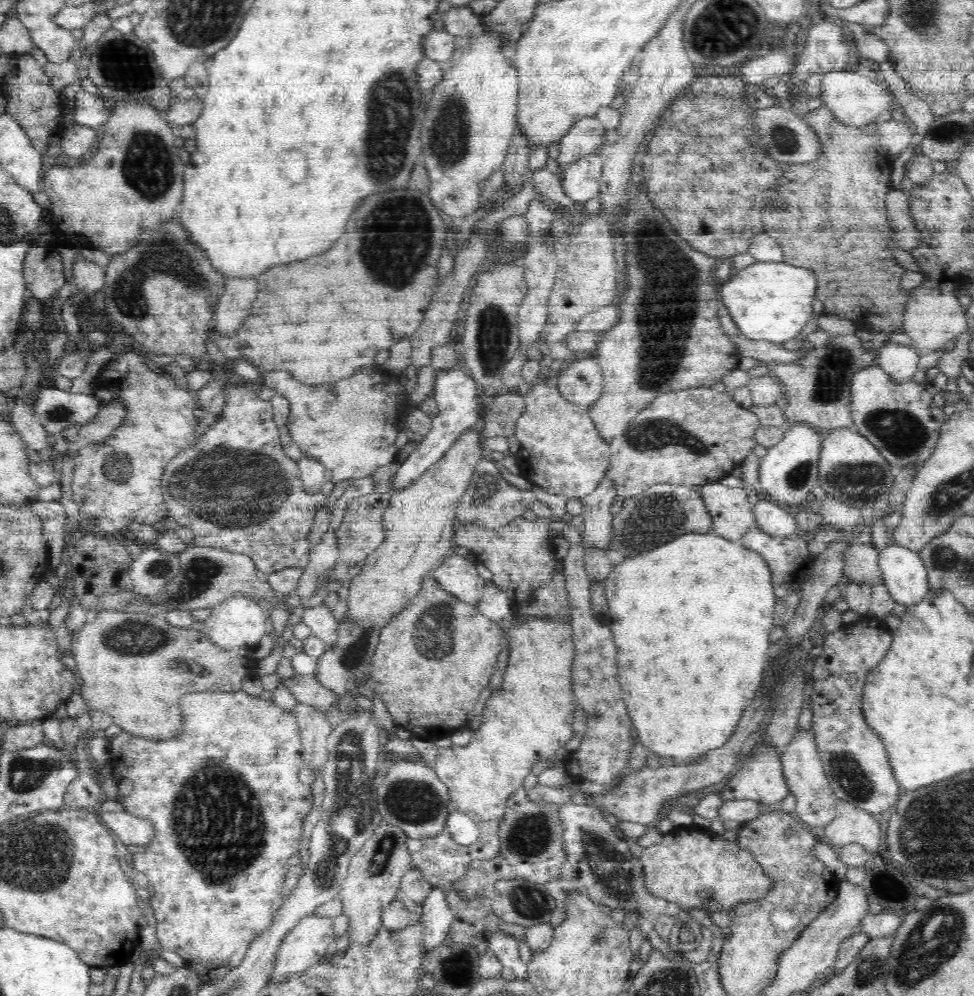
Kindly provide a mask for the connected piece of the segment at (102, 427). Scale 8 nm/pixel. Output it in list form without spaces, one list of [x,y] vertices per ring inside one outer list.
[[[113,400],[104,403],[92,422],[80,426],[77,438],[69,442],[66,455],[75,458],[82,448],[96,442],[104,442],[106,438],[114,434],[116,428],[124,424],[124,418],[126,418],[126,407],[120,401]]]

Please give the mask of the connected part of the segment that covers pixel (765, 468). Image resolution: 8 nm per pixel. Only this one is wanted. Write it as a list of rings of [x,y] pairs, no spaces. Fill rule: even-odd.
[[[803,422],[790,424],[784,430],[784,438],[761,459],[759,483],[756,487],[764,491],[765,497],[796,510],[810,498],[813,489],[819,485],[819,457],[824,434]]]

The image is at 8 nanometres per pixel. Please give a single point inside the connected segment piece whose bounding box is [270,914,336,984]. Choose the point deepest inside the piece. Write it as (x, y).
(306, 945)

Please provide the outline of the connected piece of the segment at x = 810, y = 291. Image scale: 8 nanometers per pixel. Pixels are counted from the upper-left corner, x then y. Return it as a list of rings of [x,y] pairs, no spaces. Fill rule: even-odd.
[[[756,261],[728,278],[720,290],[720,298],[742,335],[750,340],[781,344],[796,338],[802,332],[802,326],[815,316],[812,302],[816,289],[815,274],[806,267]]]

